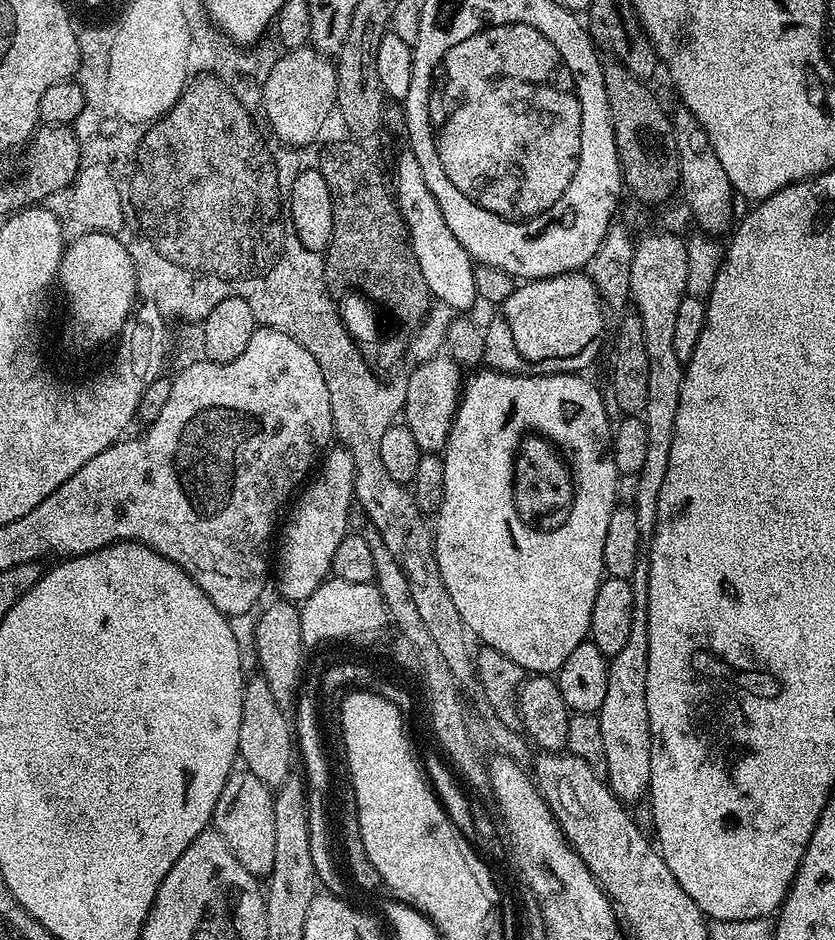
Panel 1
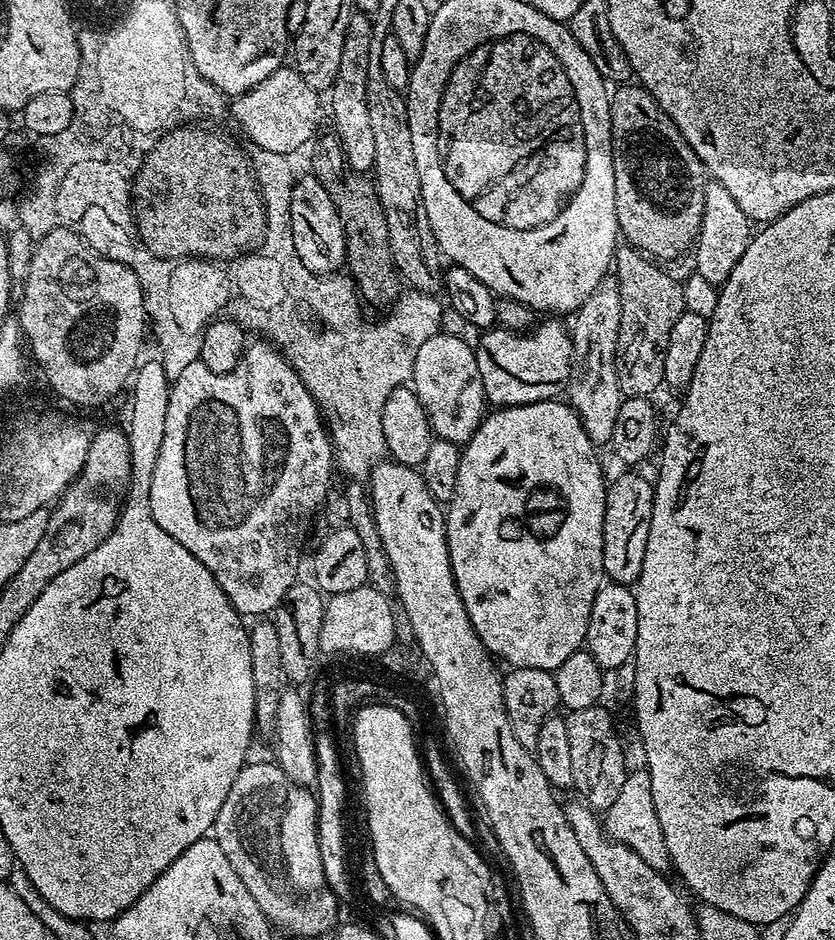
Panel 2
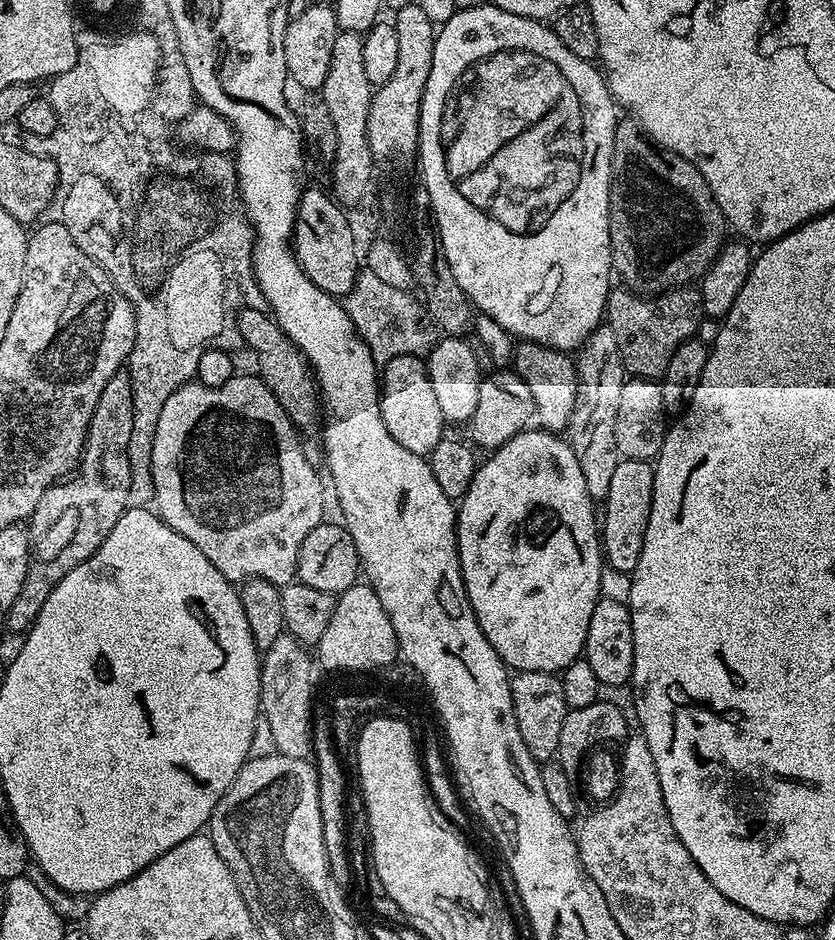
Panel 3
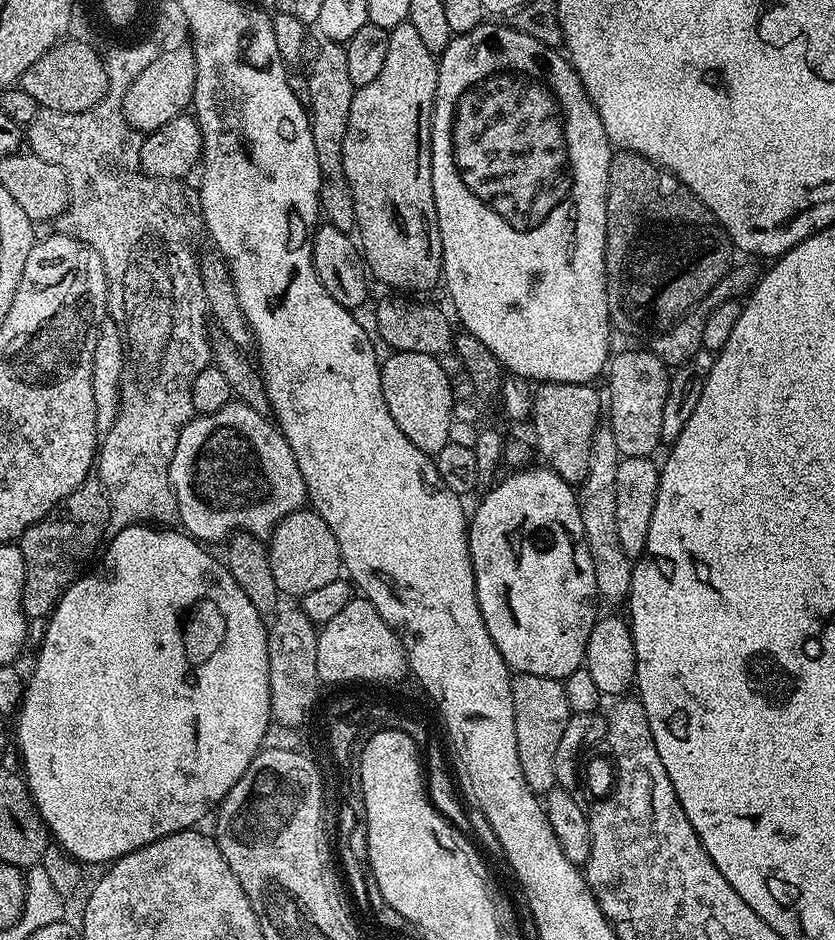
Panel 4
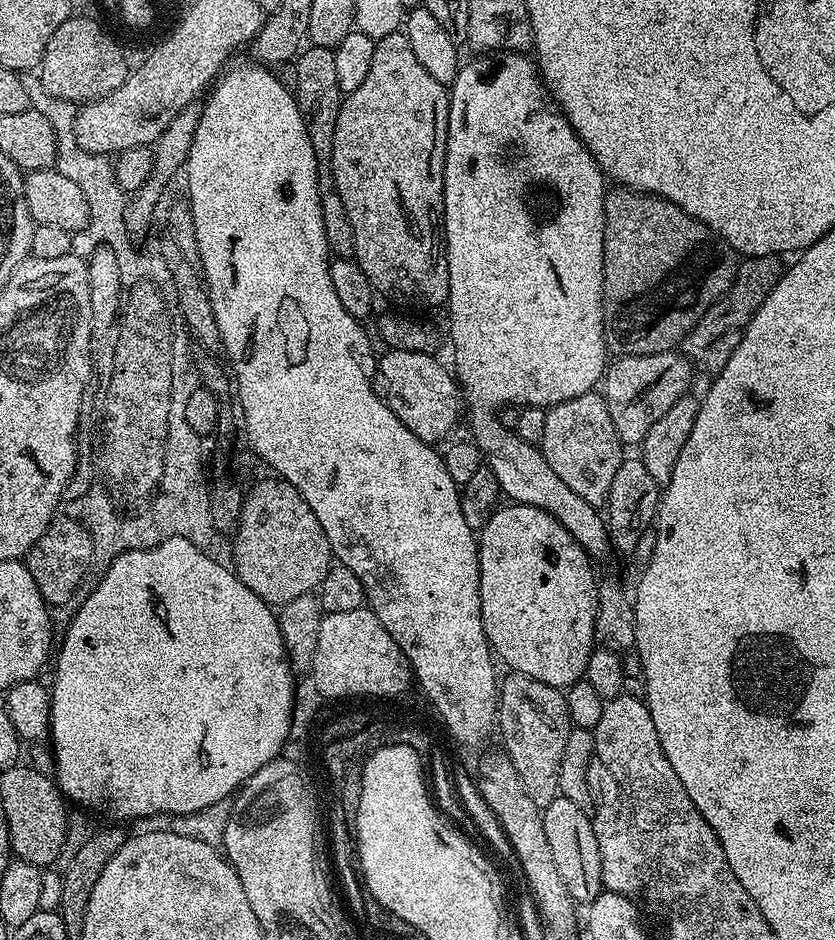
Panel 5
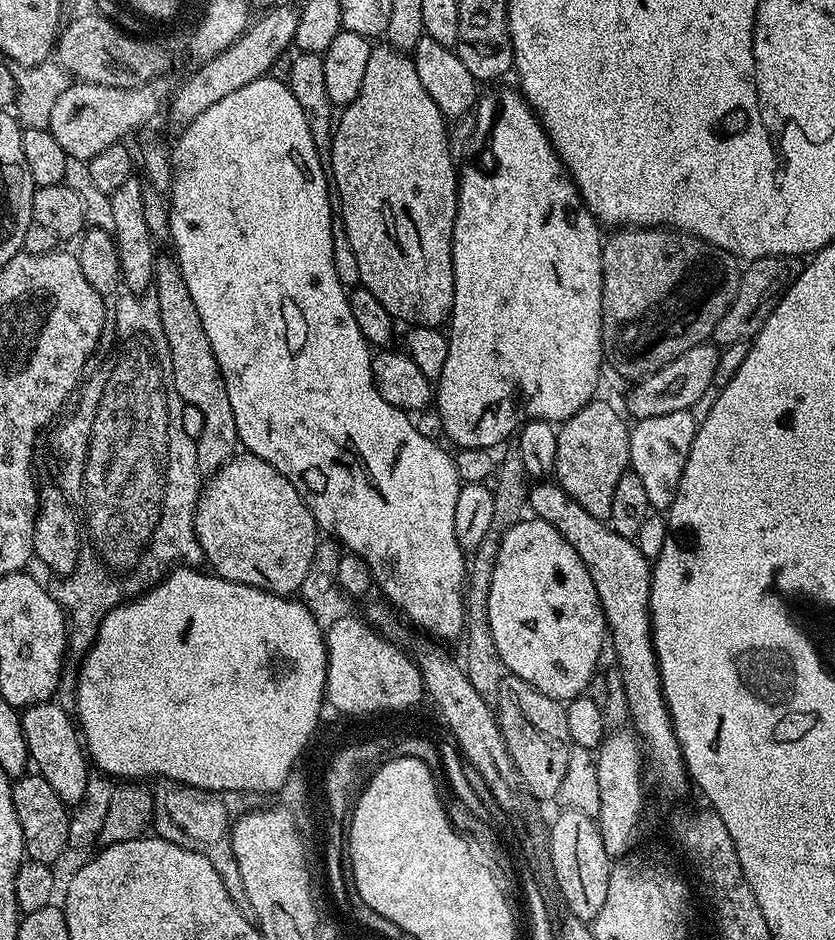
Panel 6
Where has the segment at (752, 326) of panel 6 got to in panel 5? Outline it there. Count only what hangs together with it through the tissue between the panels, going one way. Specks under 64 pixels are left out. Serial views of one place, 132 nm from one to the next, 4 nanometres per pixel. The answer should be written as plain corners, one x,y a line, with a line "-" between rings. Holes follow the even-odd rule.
779,255
750,256
741,259
734,282
728,287
728,291
716,303
711,304
706,310
706,314
702,314
702,318
698,318
695,326
684,335
684,339
678,345
679,351
689,358
695,358
695,356
703,358
709,346
718,338
722,338
722,334
726,334
726,330
731,328
743,330
754,318
758,306
762,306
762,302
766,302
770,290
774,290
774,286
784,275
786,264
785,261
780,260
783,259

